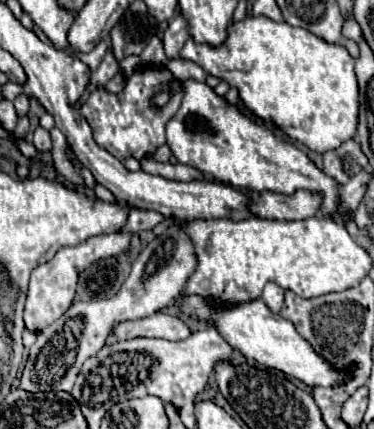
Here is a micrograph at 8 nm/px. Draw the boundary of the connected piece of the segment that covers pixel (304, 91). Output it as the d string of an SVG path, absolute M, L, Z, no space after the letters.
M246 17L228 29L228 39L220 47L196 45L192 39L180 49L182 59L198 63L206 73L224 79L236 87L242 103L260 119L280 127L290 139L304 143L308 149L326 153L338 149L344 141L356 135L358 127L358 81L354 75L354 59L346 47L338 43L326 43L308 29L292 27L288 23L276 23L268 17Z

